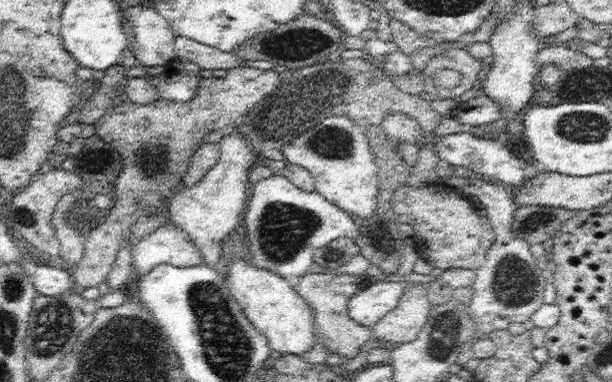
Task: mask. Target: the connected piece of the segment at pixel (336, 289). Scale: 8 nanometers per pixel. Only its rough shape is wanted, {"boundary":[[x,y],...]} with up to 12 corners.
{"boundary":[[307,272],[293,289],[310,306],[315,342],[355,358],[372,327],[351,319],[367,274]]}

